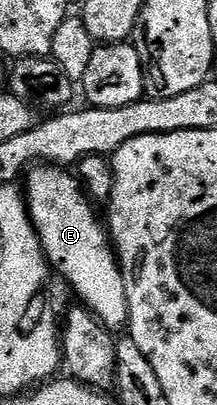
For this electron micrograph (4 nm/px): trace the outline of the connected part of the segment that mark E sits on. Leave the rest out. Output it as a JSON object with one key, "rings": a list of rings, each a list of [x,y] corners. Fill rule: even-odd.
{"rings":[[[40,164],[29,169],[26,174],[28,178],[28,190],[26,189],[26,201],[28,204],[28,215],[32,217],[32,223],[44,254],[48,257],[49,267],[56,270],[81,294],[83,305],[92,310],[100,319],[103,326],[113,332],[123,331],[128,324],[128,297],[126,296],[126,284],[120,271],[120,263],[116,257],[115,249],[110,241],[109,231],[105,223],[96,219],[92,211],[94,202],[85,191],[85,187],[75,173],[67,169],[53,166],[51,164]]]}

